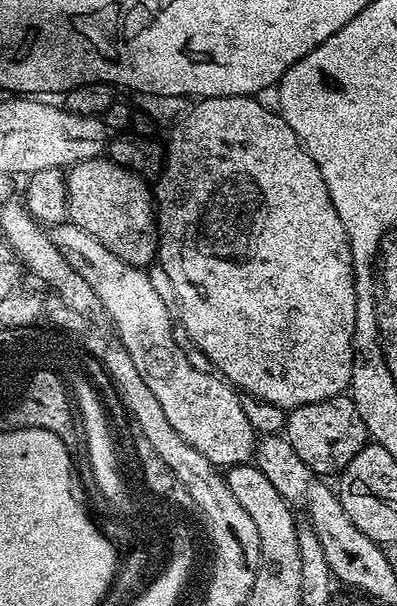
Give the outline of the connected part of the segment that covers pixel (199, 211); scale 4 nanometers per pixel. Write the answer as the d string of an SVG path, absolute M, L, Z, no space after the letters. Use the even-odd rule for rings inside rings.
M256 96L201 98L193 101L171 127L172 139L166 142L164 170L154 186L154 205L160 231L158 264L166 276L170 276L170 284L174 284L179 325L186 328L197 348L206 352L213 367L237 391L289 411L341 397L349 389L352 347L356 341L356 273L352 267L352 245L348 233L342 224L342 216L338 216L334 208L334 200L330 200L330 192L326 188L326 180L322 180L318 164L306 152L294 128L290 128L290 124L286 124L273 107L271 110L263 106L260 100Z

